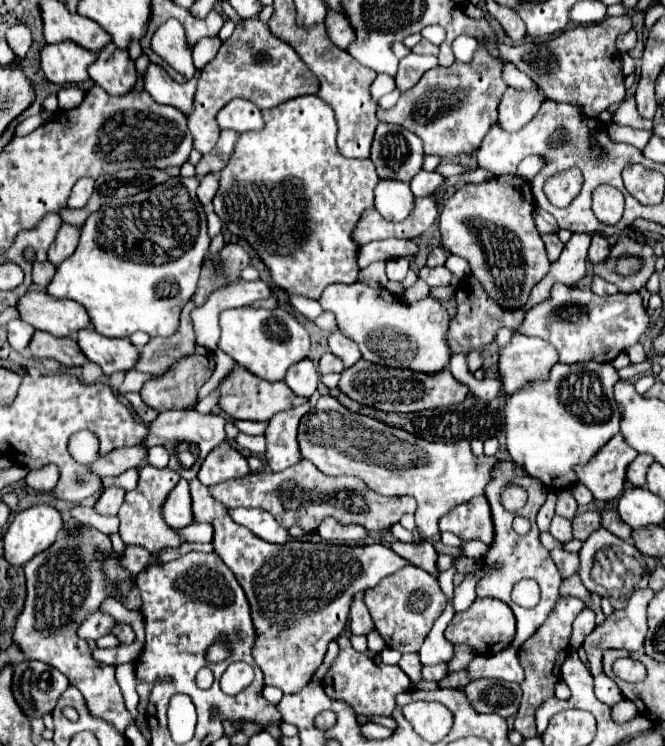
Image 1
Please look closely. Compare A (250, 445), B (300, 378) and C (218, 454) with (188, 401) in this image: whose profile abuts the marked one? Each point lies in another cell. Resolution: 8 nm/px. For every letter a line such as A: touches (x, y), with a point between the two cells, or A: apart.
A: apart
B: apart
C: apart

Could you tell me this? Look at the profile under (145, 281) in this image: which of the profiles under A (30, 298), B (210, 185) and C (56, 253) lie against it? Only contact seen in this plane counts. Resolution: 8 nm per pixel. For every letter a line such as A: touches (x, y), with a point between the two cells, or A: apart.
A: touches (72, 300)
B: touches (197, 195)
C: touches (73, 251)

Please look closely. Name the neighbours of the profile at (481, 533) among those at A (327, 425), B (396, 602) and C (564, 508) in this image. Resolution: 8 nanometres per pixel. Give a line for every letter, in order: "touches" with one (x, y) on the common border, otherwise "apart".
A: touches (456, 506)
B: apart
C: apart

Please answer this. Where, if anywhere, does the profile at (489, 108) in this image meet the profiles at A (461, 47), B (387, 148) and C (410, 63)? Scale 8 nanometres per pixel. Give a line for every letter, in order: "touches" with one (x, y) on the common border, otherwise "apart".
A: touches (471, 60)
B: touches (407, 130)
C: touches (420, 78)

